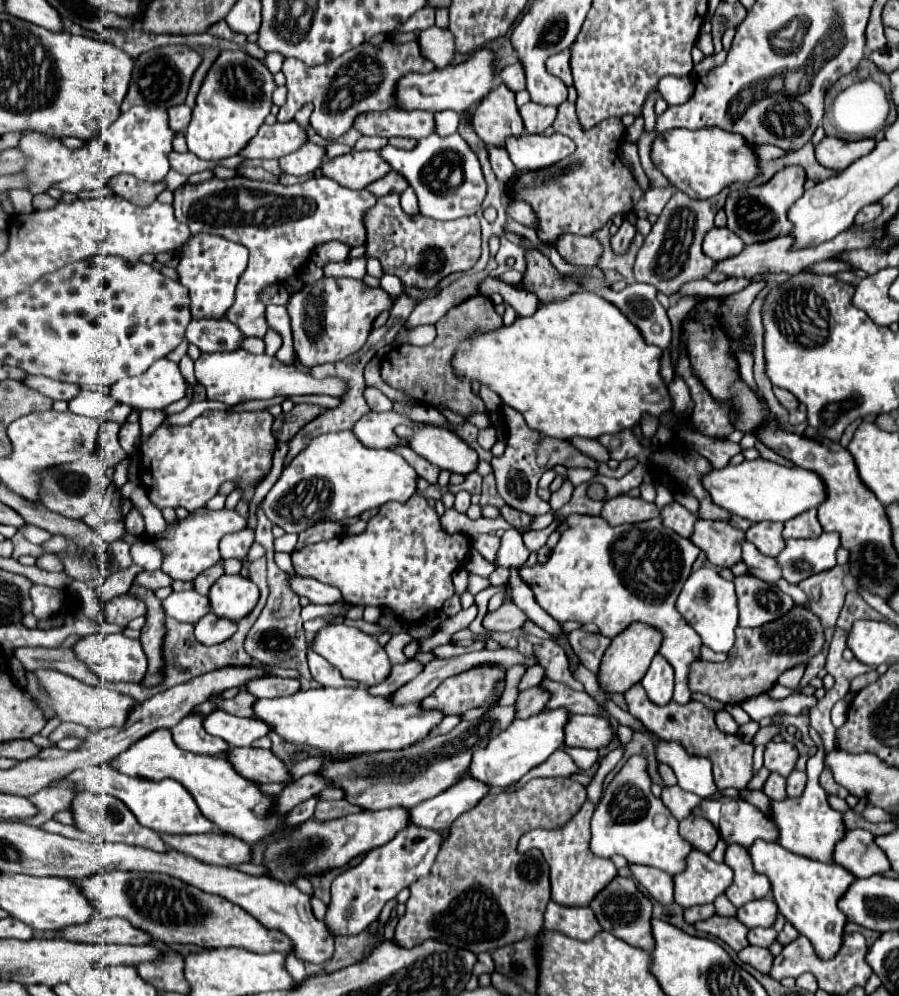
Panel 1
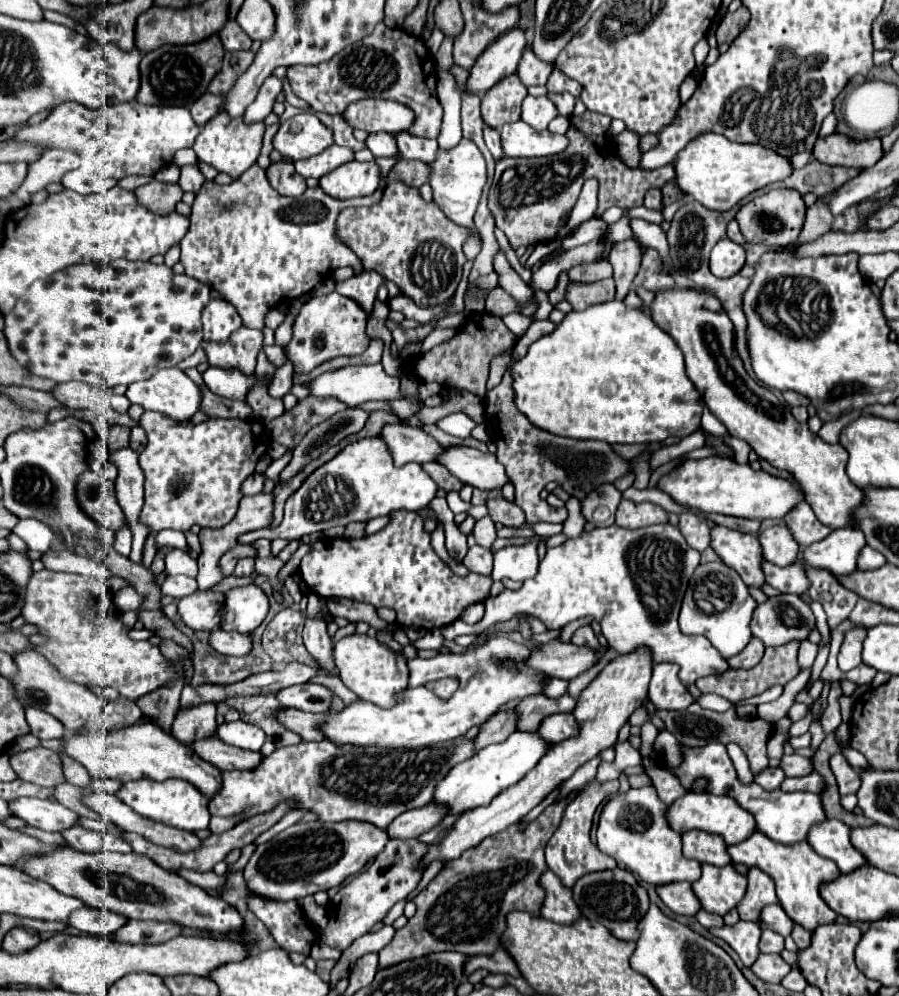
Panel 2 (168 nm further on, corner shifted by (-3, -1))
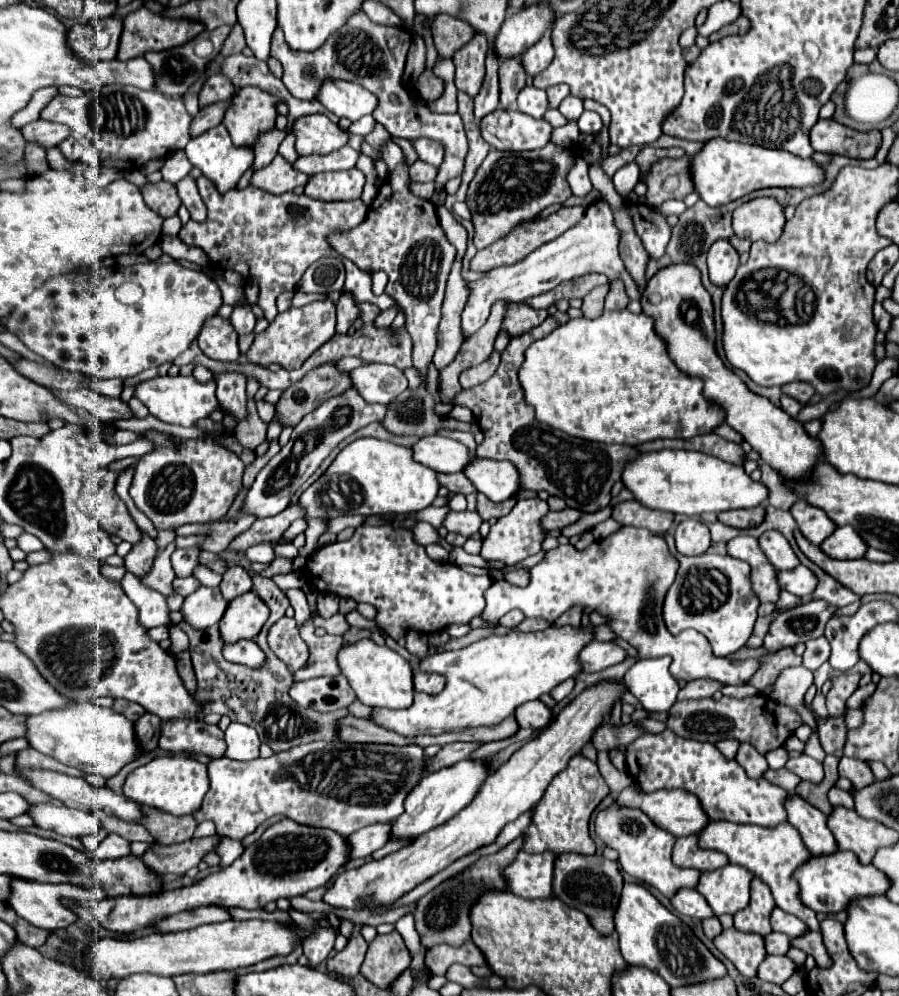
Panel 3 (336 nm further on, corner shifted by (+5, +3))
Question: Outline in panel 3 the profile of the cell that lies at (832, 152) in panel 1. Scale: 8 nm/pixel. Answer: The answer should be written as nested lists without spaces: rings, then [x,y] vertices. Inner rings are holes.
[[[819,118],[811,130],[811,146],[815,152],[831,152],[849,158],[873,158],[881,146],[881,132],[859,132],[835,122],[833,118]]]

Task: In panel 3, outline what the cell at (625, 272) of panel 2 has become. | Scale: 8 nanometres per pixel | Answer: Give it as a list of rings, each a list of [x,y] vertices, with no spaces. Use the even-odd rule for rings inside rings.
[[[619,280],[617,282],[611,282],[611,290],[609,290],[607,300],[605,300],[605,310],[607,312],[623,310],[623,308],[627,308],[627,304],[629,304],[629,296],[625,294],[623,284]]]

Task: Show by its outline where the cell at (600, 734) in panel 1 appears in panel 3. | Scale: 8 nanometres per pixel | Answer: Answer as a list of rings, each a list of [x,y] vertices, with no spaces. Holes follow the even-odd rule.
[[[533,700],[533,702],[525,702],[515,710],[515,720],[519,724],[519,728],[545,728],[551,720],[551,710],[541,702],[541,700]]]

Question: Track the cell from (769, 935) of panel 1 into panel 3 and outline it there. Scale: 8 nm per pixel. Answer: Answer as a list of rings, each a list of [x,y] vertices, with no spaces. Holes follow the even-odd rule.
[[[771,932],[769,936],[765,936],[765,946],[769,954],[787,954],[787,950],[791,948],[791,938],[779,932]]]

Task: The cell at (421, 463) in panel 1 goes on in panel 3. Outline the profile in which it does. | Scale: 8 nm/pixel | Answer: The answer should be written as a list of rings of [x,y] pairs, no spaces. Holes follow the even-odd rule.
[[[439,474],[439,482],[445,486],[445,488],[449,488],[453,494],[471,494],[471,492],[475,492],[475,486],[469,482],[469,478],[465,476],[465,474],[453,474],[453,476],[441,476]]]

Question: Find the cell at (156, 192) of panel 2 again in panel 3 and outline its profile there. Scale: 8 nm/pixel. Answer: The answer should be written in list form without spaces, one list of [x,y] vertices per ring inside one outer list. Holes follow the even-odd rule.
[[[165,180],[157,182],[157,184],[147,184],[141,188],[143,192],[143,198],[145,198],[145,204],[157,212],[159,216],[163,218],[169,218],[169,216],[175,216],[179,206],[181,206],[181,198],[177,194],[177,188],[175,184],[169,184]]]

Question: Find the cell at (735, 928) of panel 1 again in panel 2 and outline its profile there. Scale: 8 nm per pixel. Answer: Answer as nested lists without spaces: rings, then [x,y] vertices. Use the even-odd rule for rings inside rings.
[[[739,920],[733,926],[713,928],[711,934],[717,938],[723,938],[739,954],[739,958],[745,966],[751,966],[753,960],[757,960],[757,956],[759,956],[757,944],[759,944],[759,936],[761,936],[761,926],[757,922]]]

